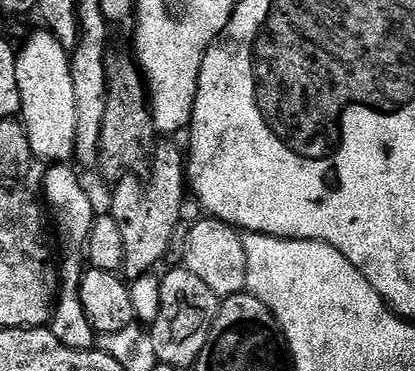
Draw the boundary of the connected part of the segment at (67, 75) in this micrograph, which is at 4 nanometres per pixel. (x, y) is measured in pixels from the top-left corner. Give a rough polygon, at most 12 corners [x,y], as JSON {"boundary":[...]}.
{"boundary":[[39,29],[17,52],[33,158],[75,149],[69,50]]}

